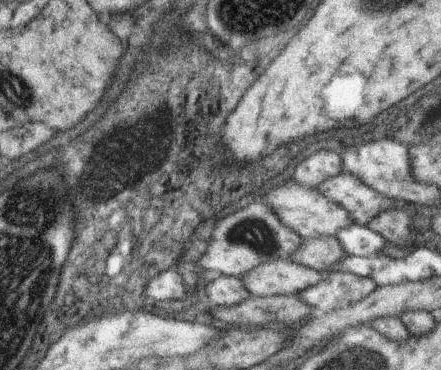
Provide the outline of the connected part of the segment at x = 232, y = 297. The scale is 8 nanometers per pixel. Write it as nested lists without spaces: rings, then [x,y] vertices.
[[[216,275],[206,291],[213,307],[232,307],[251,295],[242,279],[227,275]]]

